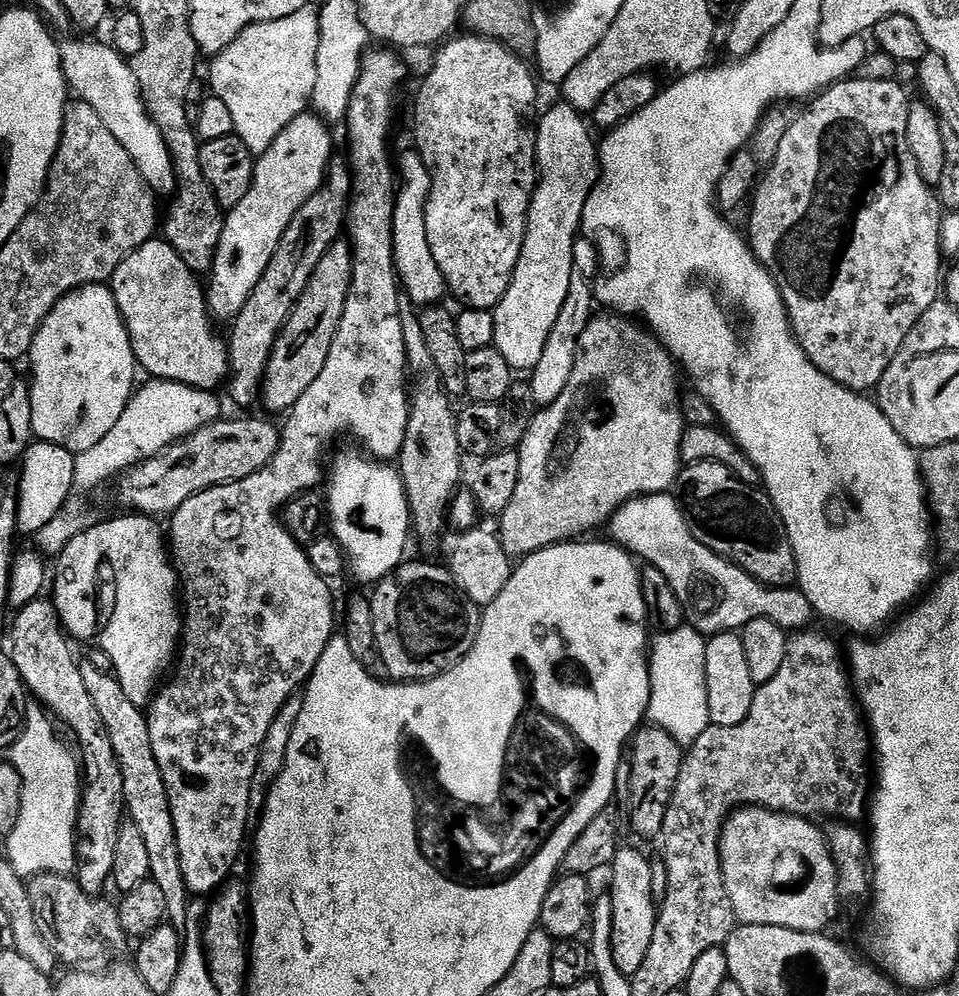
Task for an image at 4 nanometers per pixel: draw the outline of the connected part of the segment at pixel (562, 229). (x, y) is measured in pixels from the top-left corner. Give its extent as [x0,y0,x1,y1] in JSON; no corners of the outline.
[493,102,600,372]

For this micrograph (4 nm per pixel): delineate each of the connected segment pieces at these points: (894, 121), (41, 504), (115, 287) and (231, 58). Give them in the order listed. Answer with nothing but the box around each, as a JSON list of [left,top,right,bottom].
[[746,78,942,394],[16,442,76,537],[110,238,228,393],[207,6,320,154]]

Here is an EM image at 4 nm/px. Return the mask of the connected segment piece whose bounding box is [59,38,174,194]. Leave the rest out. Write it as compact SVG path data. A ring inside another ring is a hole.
M92 38L61 43L60 63L64 68L64 83L75 99L89 104L94 114L98 114L98 118L106 122L106 130L110 130L110 134L114 134L114 138L122 142L126 154L130 154L134 166L153 193L171 193L174 188L172 156L160 131L154 126L152 117L144 109L140 81L134 78L131 63L115 48L104 44L95 44Z

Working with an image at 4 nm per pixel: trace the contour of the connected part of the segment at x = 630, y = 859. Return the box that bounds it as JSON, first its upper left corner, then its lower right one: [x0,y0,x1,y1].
[610,847,658,978]

